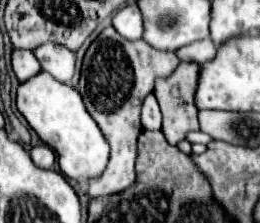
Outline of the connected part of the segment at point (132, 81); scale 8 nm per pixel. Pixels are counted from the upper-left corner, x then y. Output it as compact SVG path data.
M107 26L87 48L81 78L79 78L79 94L85 102L87 112L97 122L99 130L109 142L111 154L107 168L99 178L89 182L89 196L99 198L105 194L117 194L127 190L135 182L135 156L137 156L137 136L141 134L141 104L143 98L153 92L155 78L167 78L179 64L175 52L163 52L149 46L145 40L131 42L117 34L113 26Z

